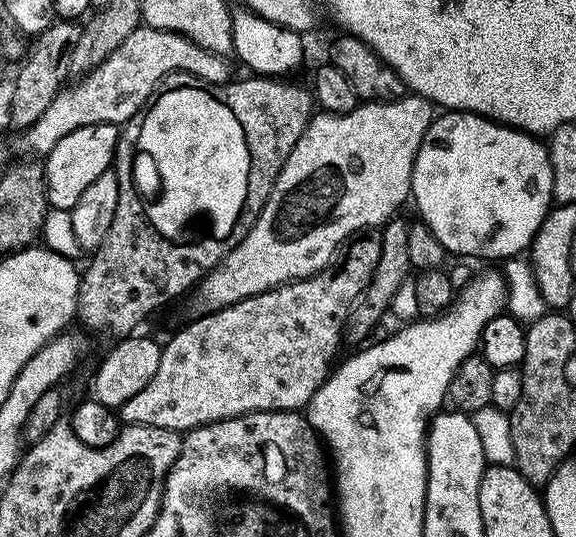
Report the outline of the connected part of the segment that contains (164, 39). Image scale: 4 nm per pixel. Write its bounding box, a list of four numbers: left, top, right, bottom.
[23,24,232,156]

